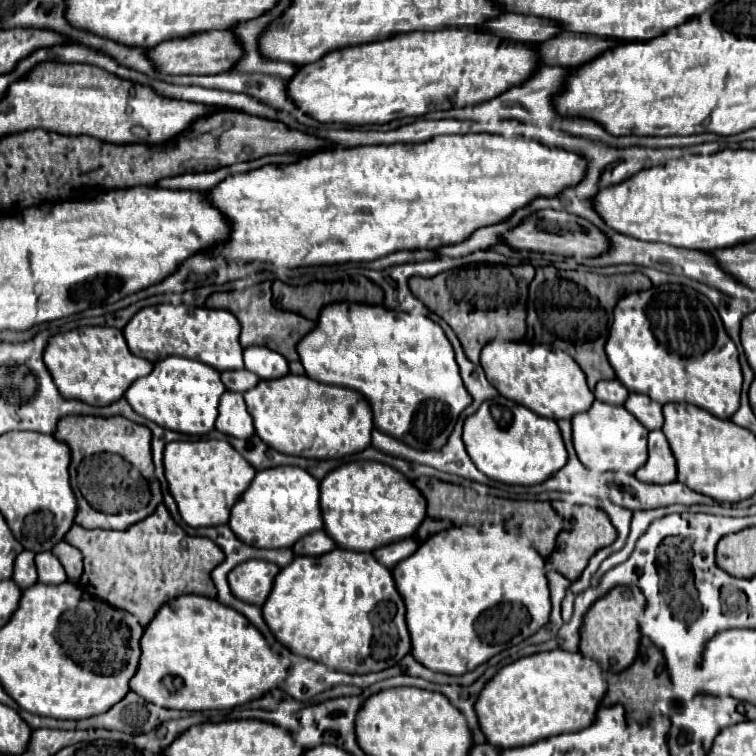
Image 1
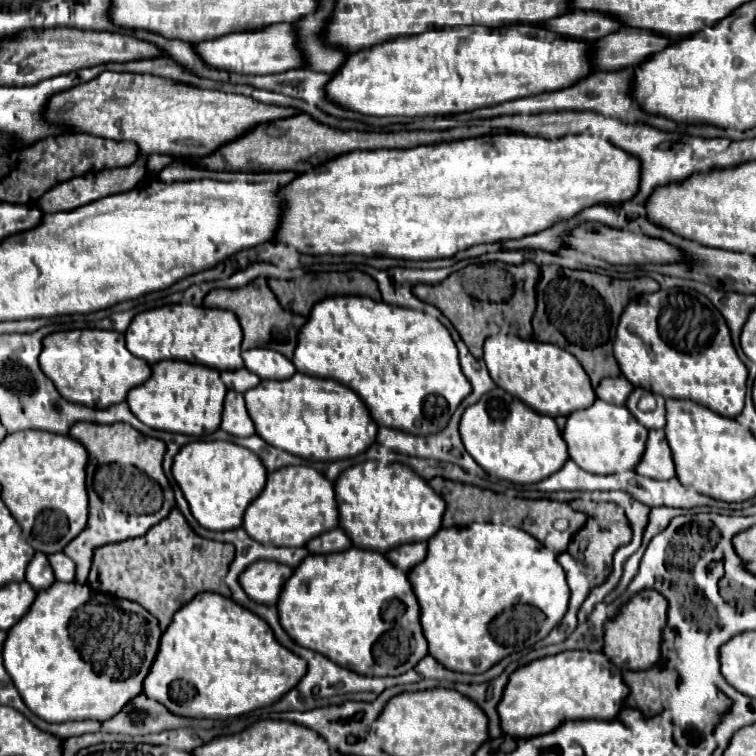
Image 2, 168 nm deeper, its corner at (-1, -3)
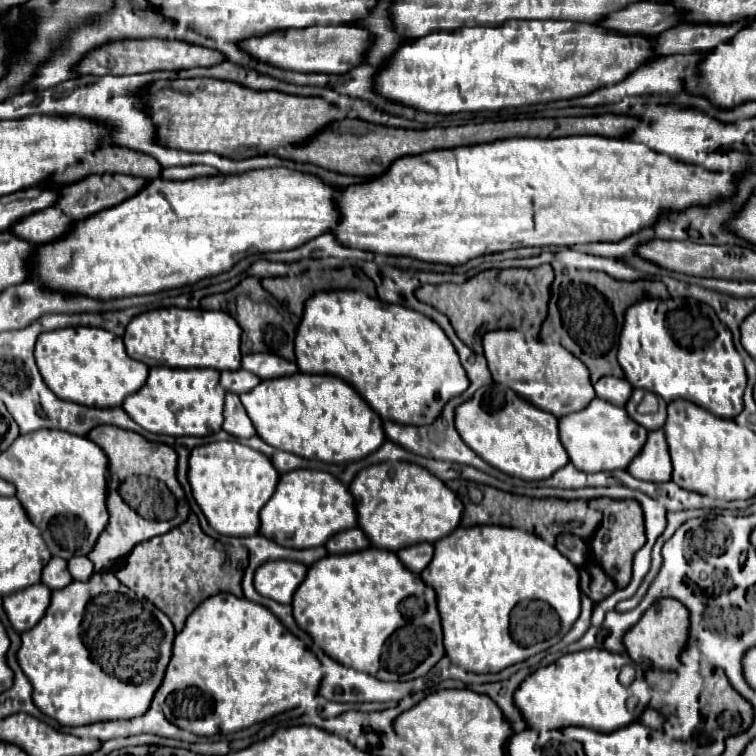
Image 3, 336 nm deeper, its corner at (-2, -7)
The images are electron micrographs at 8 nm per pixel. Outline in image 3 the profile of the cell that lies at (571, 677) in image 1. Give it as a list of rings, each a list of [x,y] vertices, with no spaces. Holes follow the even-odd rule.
[[[583,649],[563,655],[557,663],[537,669],[521,683],[515,693],[515,703],[521,709],[529,727],[535,729],[565,729],[589,727],[611,733],[639,721],[641,713],[651,701],[651,689],[645,681],[645,667],[639,665],[635,681],[625,687],[617,675],[625,663],[631,663],[627,653],[613,653],[607,649]]]

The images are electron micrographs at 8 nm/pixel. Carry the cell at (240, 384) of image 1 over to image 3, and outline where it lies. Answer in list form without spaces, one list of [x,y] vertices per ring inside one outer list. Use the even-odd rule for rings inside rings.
[[[237,369],[237,371],[221,371],[221,387],[225,391],[231,391],[231,393],[245,393],[245,391],[251,391],[261,379],[245,369]]]

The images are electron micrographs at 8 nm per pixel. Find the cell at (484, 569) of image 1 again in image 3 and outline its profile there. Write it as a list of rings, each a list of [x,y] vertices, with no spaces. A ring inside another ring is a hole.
[[[459,527],[435,543],[435,557],[421,577],[437,591],[447,657],[471,673],[499,673],[509,665],[521,663],[531,655],[545,651],[565,637],[581,613],[577,567],[553,545],[545,543],[541,537],[525,531],[523,527]]]

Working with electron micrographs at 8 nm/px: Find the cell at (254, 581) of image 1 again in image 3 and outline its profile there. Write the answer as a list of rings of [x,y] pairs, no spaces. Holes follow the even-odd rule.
[[[269,561],[255,573],[255,587],[261,595],[281,603],[291,603],[295,589],[303,583],[307,565],[297,561]]]

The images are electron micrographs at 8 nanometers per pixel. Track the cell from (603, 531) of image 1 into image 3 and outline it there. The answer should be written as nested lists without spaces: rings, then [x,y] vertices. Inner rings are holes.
[[[635,499],[613,501],[605,509],[605,519],[595,531],[589,541],[589,549],[593,557],[603,565],[607,575],[613,575],[615,583],[623,589],[629,585],[633,575],[633,555],[645,545],[645,523],[643,523],[643,509]]]

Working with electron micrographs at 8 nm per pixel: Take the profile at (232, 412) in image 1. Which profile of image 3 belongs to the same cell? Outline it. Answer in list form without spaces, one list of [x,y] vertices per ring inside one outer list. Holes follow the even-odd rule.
[[[227,393],[225,395],[225,411],[223,411],[223,429],[227,433],[231,433],[233,437],[239,439],[247,439],[255,435],[255,427],[249,419],[249,415],[245,413],[239,397],[235,393]]]

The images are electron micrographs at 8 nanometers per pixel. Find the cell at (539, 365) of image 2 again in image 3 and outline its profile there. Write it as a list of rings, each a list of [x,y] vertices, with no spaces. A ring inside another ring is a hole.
[[[497,329],[483,335],[483,349],[489,371],[497,383],[513,389],[523,399],[529,399],[535,407],[549,411],[555,417],[581,411],[595,397],[587,367],[559,343],[529,339],[515,329]]]

